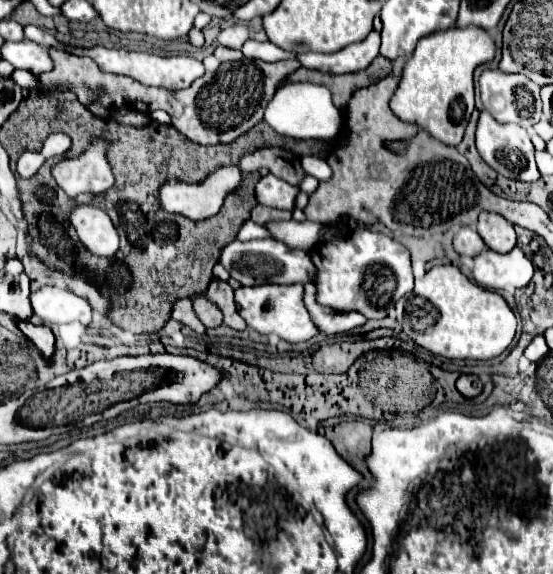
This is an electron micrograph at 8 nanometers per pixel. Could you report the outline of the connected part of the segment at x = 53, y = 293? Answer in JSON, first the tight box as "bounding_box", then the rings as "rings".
{"bounding_box":[31,286,93,326],"rings":[[[41,286],[31,294],[31,304],[35,316],[41,316],[49,324],[81,322],[83,326],[91,324],[93,308],[87,298],[73,294],[67,288],[59,286]]]}

